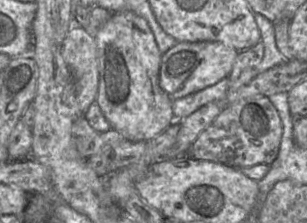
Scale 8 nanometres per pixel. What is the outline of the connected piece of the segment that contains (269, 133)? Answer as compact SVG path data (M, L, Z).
M255 96L226 106L203 130L187 155L235 168L271 165L277 158L283 128L279 113L267 96Z

